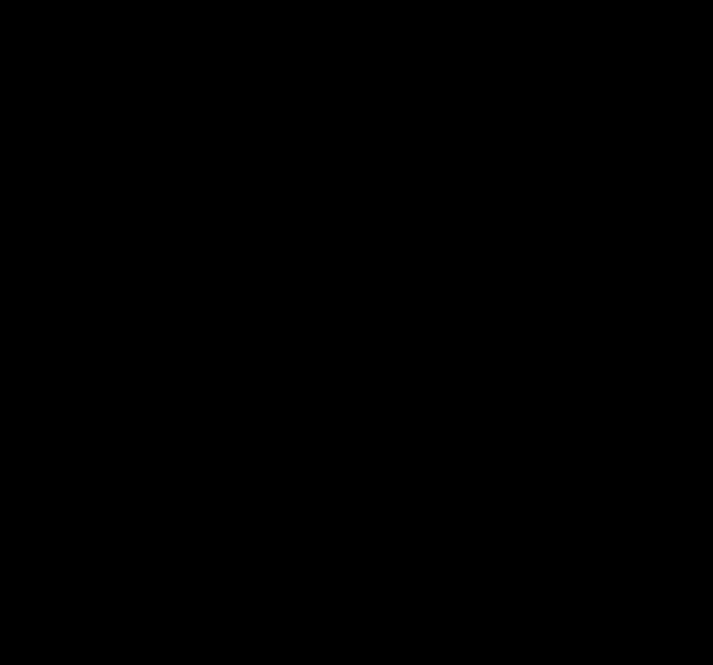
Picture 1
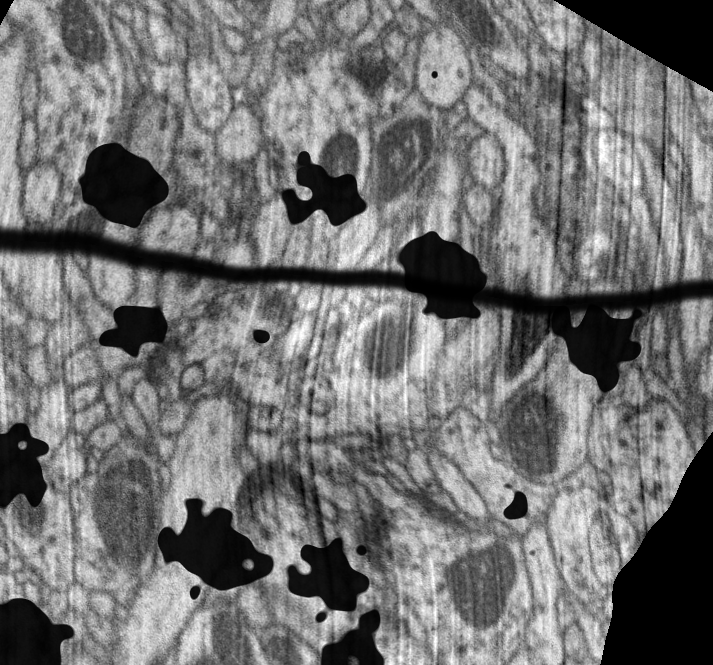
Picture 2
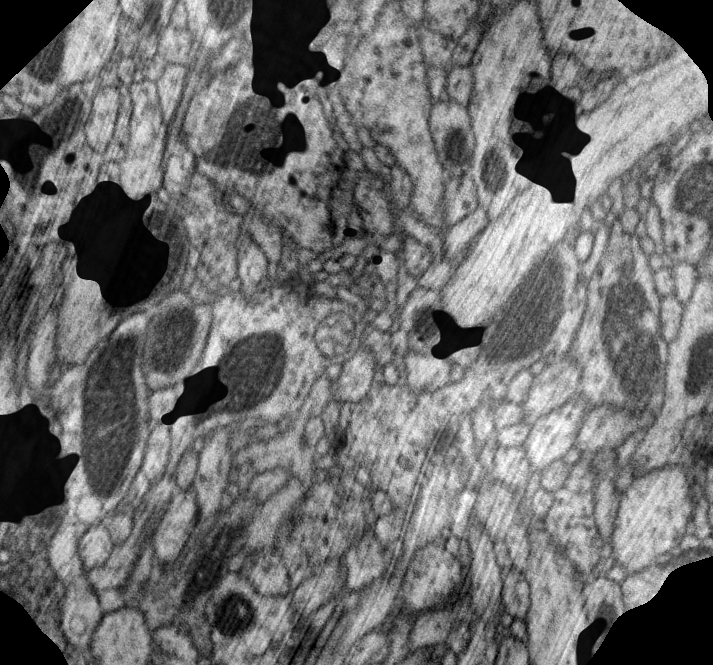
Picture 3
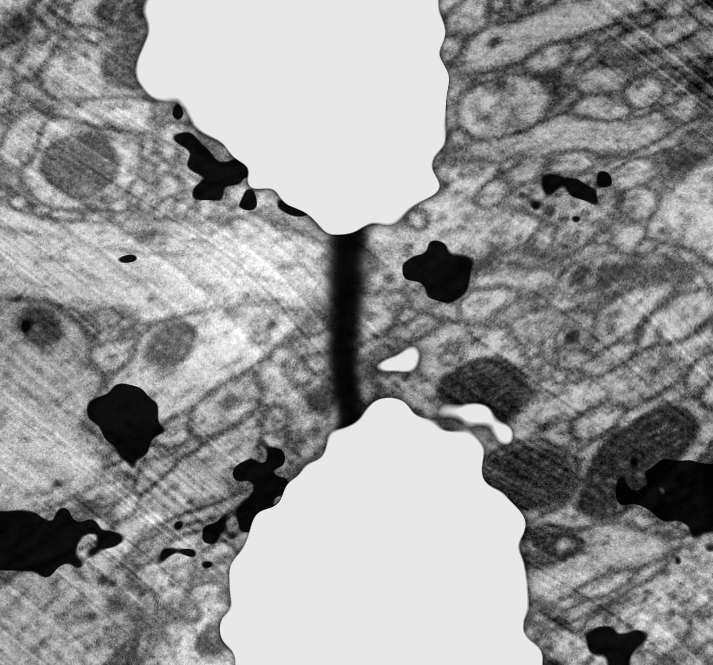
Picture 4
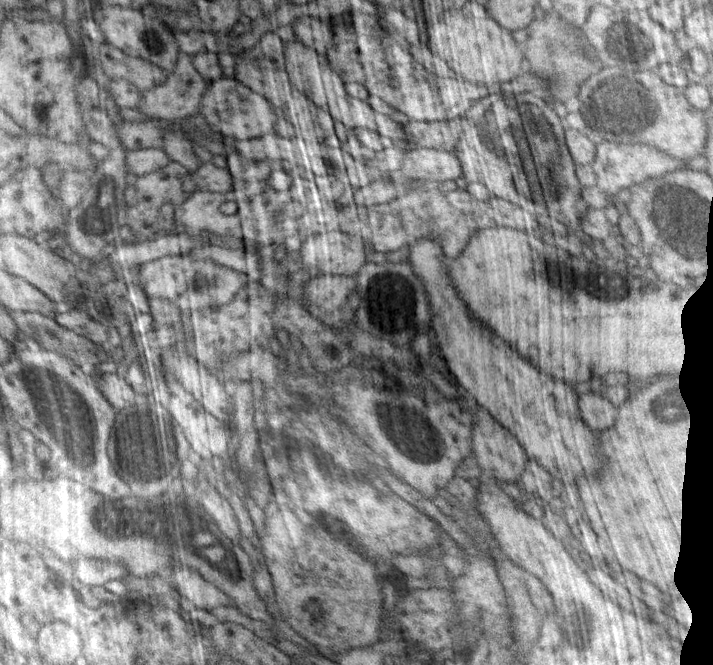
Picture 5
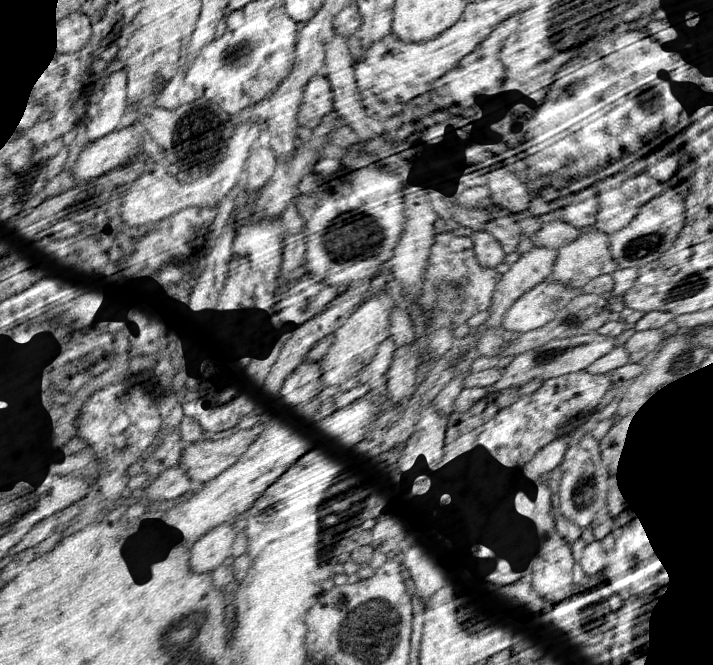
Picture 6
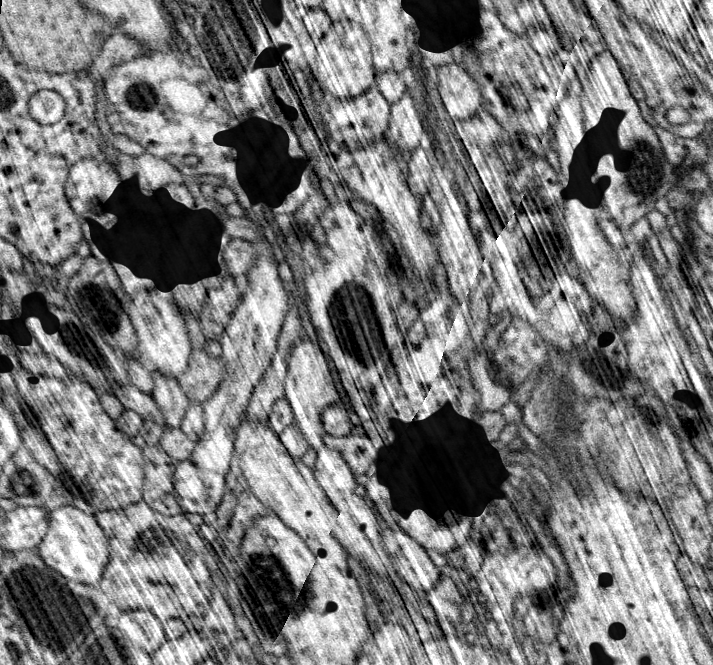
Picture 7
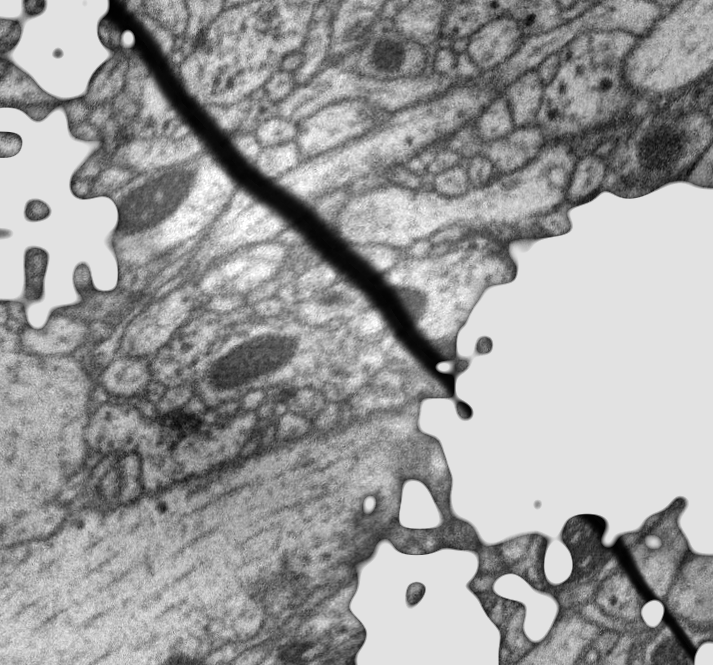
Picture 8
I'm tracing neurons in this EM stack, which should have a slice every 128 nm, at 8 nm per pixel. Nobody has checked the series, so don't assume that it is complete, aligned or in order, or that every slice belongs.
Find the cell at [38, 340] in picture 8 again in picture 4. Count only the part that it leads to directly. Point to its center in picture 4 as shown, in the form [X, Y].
[111, 358]

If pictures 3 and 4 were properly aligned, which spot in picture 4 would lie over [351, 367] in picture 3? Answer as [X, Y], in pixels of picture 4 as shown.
[390, 321]

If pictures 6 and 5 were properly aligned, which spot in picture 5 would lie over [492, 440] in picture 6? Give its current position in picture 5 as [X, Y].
[413, 106]

